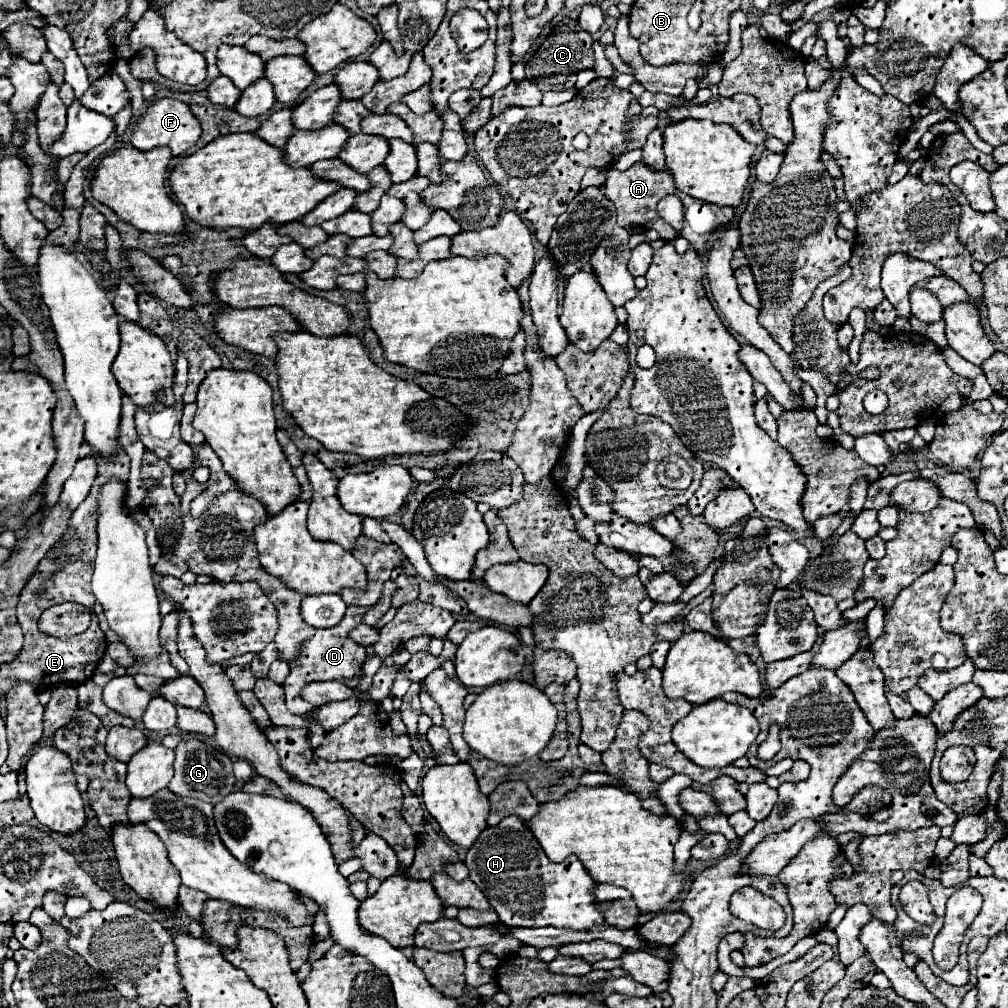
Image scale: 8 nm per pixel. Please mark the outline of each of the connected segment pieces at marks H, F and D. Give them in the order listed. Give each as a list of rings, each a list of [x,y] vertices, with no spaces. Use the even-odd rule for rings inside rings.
[[[515,815],[505,817],[497,827],[487,827],[475,845],[467,851],[465,865],[469,877],[487,895],[499,921],[507,927],[561,927],[585,931],[605,923],[605,915],[597,909],[593,889],[597,881],[587,875],[583,863],[571,855],[563,863],[551,863],[541,845]]]
[[[159,99],[153,105],[149,105],[147,111],[137,119],[133,135],[131,135],[131,145],[141,151],[149,151],[149,149],[165,145],[171,149],[175,157],[179,157],[185,151],[189,151],[199,141],[199,137],[201,137],[199,121],[195,119],[187,103],[181,103],[177,99]]]
[[[347,607],[347,613],[343,617],[343,623],[339,623],[339,627],[331,627],[331,629],[317,629],[317,633],[303,643],[301,655],[295,663],[291,663],[291,673],[283,685],[285,689],[285,703],[289,707],[289,711],[307,717],[307,701],[299,699],[299,691],[311,683],[311,681],[347,681],[351,677],[355,677],[355,673],[361,669],[361,665],[365,663],[365,647],[351,641],[349,633],[363,623],[363,615],[369,611],[369,607]]]

